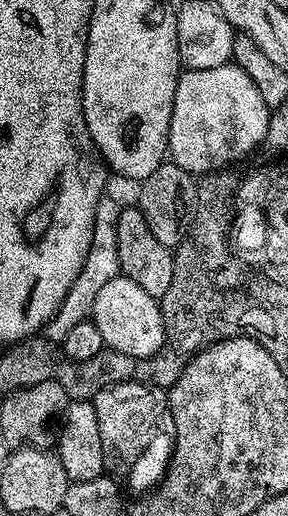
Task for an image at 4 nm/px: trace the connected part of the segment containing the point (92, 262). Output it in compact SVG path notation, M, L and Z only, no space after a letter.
M104 194L99 198L93 220L93 240L89 244L89 256L85 256L81 276L77 276L77 280L73 280L73 288L69 288L69 296L65 296L59 311L47 321L45 338L48 343L63 343L68 326L72 326L75 322L88 321L93 308L93 300L97 300L97 292L101 292L101 287L109 284L109 280L120 277L121 271L117 260L117 216L120 209L121 202L111 197L110 194Z

